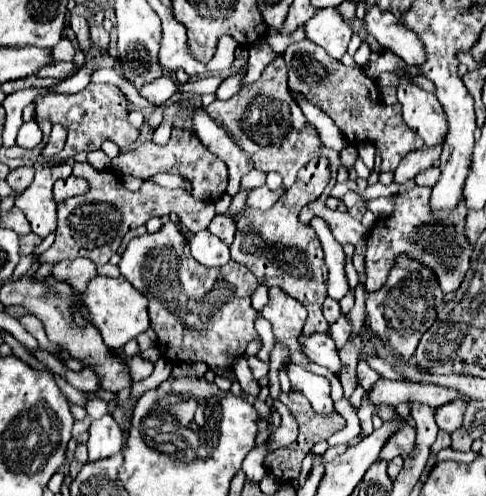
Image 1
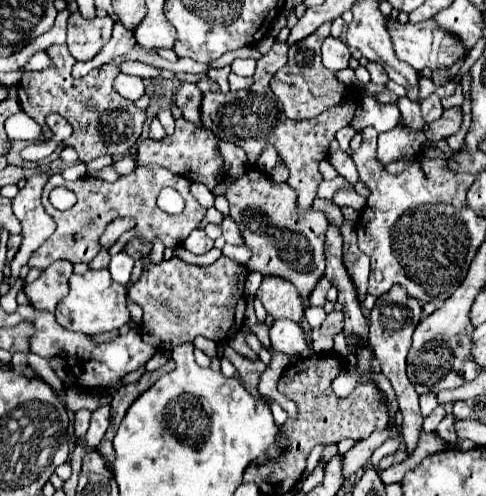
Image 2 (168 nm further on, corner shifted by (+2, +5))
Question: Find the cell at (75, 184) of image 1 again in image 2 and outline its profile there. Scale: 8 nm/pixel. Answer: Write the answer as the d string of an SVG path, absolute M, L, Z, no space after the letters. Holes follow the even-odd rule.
M122 156L118 162L114 162L114 168L116 168L116 172L118 172L120 176L126 176L126 174L134 172L136 160L134 160L134 156Z

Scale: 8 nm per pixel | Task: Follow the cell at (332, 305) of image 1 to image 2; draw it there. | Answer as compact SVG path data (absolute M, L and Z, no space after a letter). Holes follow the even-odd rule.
M320 278L320 280L318 280L318 284L314 286L312 294L308 296L308 304L312 304L312 306L324 306L328 288L330 288L330 282L328 282L326 278Z

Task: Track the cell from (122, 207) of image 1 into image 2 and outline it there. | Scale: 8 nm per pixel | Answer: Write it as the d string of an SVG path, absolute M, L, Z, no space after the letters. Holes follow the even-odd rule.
M138 166L132 174L124 176L124 178L118 178L116 182L104 182L104 180L96 180L96 178L80 178L76 182L66 182L60 174L54 174L48 184L44 186L44 192L42 192L42 204L44 204L44 210L54 218L56 222L56 232L30 256L28 260L28 266L30 268L48 268L52 262L56 260L68 260L72 264L78 264L78 262L90 262L98 252L100 252L100 244L98 244L98 238L100 234L104 232L106 224L112 222L114 218L118 216L132 216L138 220L136 228L130 230L128 234L124 234L120 238L118 244L114 244L108 252L110 256L118 254L118 252L124 252L124 248L128 246L130 240L138 238L138 240L144 240L144 242L154 242L156 238L164 240L164 246L166 248L176 248L178 244L184 242L184 238L200 224L200 220L204 218L206 210L196 202L196 198L190 194L190 180L188 178L180 178L176 174L172 174L170 170L162 168L162 166ZM56 186L66 186L70 188L76 196L78 196L78 202L66 210L66 212L58 212L56 208L52 208L50 200L48 200L48 194L52 188ZM164 186L170 186L174 190L178 190L182 194L182 198L186 200L186 208L182 214L178 216L170 216L166 212L162 212L158 206L156 206L156 196L158 192L164 188Z

